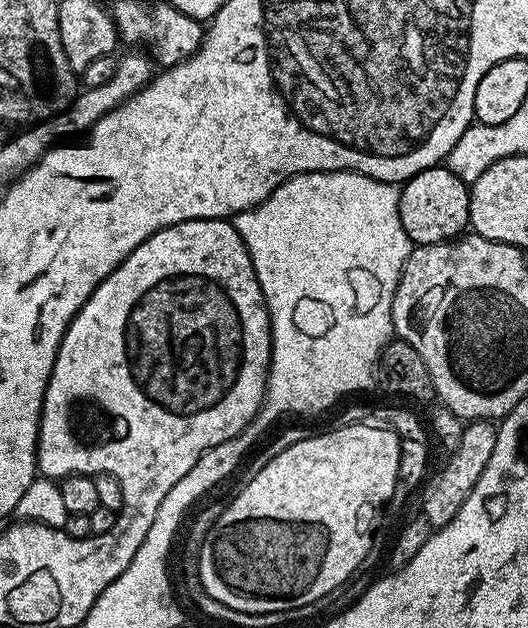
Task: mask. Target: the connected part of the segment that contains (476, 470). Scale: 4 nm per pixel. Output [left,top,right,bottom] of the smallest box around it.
[420,421,497,527]

